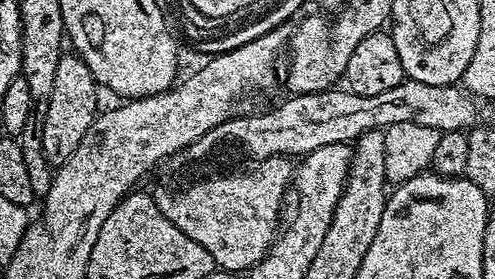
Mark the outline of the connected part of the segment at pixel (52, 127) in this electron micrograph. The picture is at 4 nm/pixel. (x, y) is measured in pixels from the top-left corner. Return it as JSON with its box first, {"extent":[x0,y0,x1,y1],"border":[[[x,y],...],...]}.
{"extent":[42,52,98,168],"border":[[[65,52],[58,60],[58,69],[54,75],[54,92],[46,108],[46,124],[42,124],[42,152],[53,168],[59,168],[74,156],[74,148],[82,144],[82,136],[90,132],[90,124],[96,118],[96,90],[98,83],[95,76],[86,68],[86,64],[75,52]]]}

